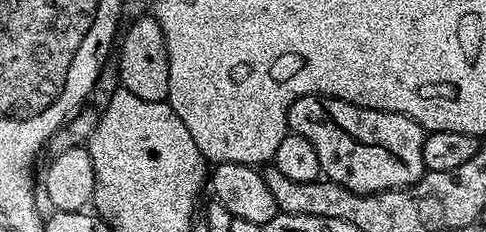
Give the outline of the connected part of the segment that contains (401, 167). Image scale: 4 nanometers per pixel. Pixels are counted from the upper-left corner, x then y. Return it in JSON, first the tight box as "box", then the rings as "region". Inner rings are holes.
{"box":[288,94,426,194],"region":[[[307,94],[290,104],[288,128],[314,144],[321,175],[329,182],[342,184],[342,188],[350,188],[350,192],[377,194],[413,186],[426,172],[422,164],[426,131],[404,114],[371,110],[340,98]]]}

